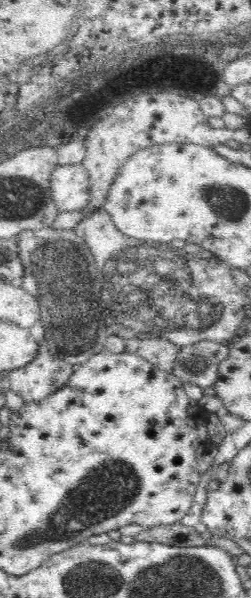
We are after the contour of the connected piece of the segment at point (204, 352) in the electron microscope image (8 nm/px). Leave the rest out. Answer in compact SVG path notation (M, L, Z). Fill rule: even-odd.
M201 340L183 346L177 354L171 373L184 383L197 384L209 388L217 382L219 364L227 358L230 344L221 344L212 340Z

